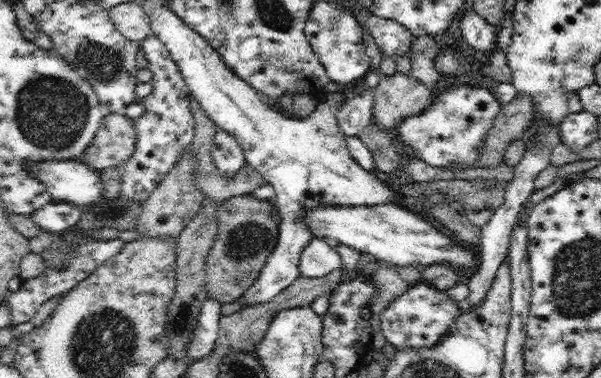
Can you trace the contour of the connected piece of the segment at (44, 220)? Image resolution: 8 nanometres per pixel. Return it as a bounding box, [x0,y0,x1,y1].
[31,201,82,233]

